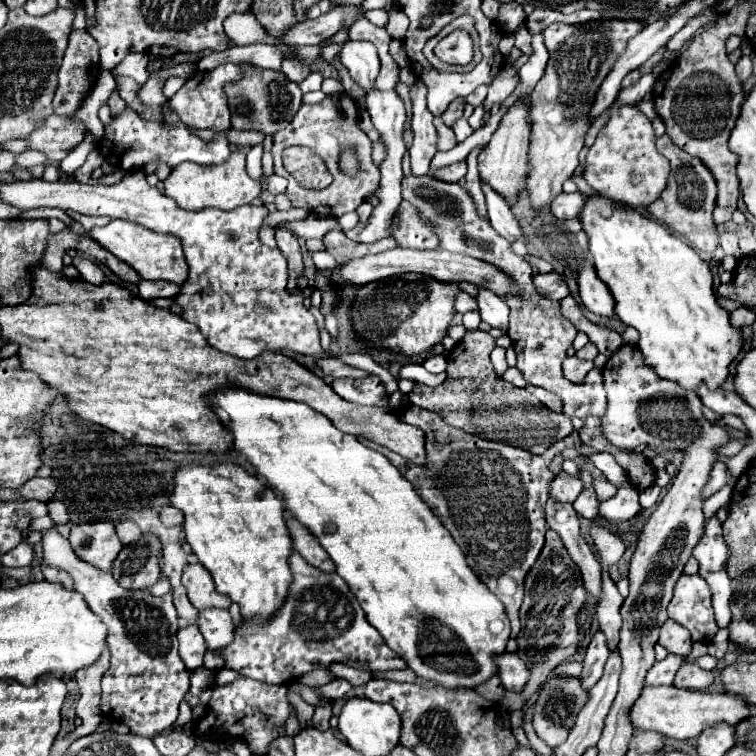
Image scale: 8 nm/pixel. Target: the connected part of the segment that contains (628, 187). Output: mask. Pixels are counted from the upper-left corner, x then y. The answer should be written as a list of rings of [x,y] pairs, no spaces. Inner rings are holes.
[[[614,102],[606,126],[598,132],[594,146],[588,150],[584,180],[608,200],[630,208],[646,208],[666,188],[670,174],[670,164],[656,152],[654,142],[656,136],[650,120],[636,106],[622,106]]]

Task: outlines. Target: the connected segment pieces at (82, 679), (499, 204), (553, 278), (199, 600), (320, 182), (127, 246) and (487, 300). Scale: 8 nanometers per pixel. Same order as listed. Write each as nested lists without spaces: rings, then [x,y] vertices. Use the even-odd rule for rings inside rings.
[[[106,648],[102,652],[102,658],[96,664],[76,672],[76,682],[80,688],[76,714],[80,716],[82,726],[76,727],[76,730],[68,733],[66,736],[68,744],[82,738],[84,734],[92,734],[104,718],[100,712],[100,678],[108,668],[108,660],[110,660],[110,656],[108,656],[108,648]]]
[[[482,184],[482,192],[486,196],[486,208],[492,228],[508,242],[516,242],[516,240],[526,242],[518,220],[510,212],[510,202],[506,202],[494,188],[490,188],[490,184]]]
[[[558,272],[538,274],[538,276],[534,276],[534,284],[538,288],[538,294],[544,298],[550,298],[550,300],[562,300],[570,294],[564,278]]]
[[[188,564],[182,572],[182,584],[196,610],[202,608],[230,608],[232,600],[216,592],[210,572],[202,564]]]
[[[290,146],[284,150],[282,160],[284,160],[284,168],[288,170],[288,174],[296,178],[296,182],[302,188],[320,190],[320,188],[326,188],[334,180],[326,164],[314,152],[310,152],[310,148]]]
[[[112,220],[108,226],[92,228],[90,236],[96,242],[100,242],[106,250],[110,250],[116,258],[120,258],[122,262],[132,266],[140,274],[140,278],[146,278],[146,280],[162,278],[162,280],[176,282],[176,284],[186,282],[188,264],[182,254],[182,244],[180,244],[178,236],[150,232],[148,228],[142,228],[140,224],[126,222],[126,220]]]
[[[478,286],[478,290],[480,290],[480,304],[478,304],[480,318],[486,324],[490,324],[492,328],[500,328],[500,330],[506,332],[510,308],[506,306],[506,302],[500,296],[496,296],[494,292],[490,292],[488,288]]]

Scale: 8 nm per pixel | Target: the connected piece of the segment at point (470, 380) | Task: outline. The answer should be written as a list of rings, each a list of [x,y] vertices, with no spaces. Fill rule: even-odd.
[[[482,330],[466,332],[466,336],[456,344],[456,348],[448,356],[448,378],[446,378],[446,382],[436,386],[436,388],[416,384],[414,390],[408,394],[410,402],[414,406],[438,412],[444,422],[448,422],[450,426],[458,426],[468,434],[476,434],[476,436],[482,436],[482,438],[488,438],[488,440],[494,440],[494,442],[506,442],[510,446],[526,448],[528,452],[534,452],[534,454],[542,454],[554,442],[570,436],[574,432],[572,420],[564,414],[552,412],[552,430],[550,430],[552,434],[550,434],[550,440],[544,440],[544,436],[548,436],[546,428],[542,426],[542,422],[546,422],[544,404],[538,398],[534,398],[532,394],[528,394],[524,388],[516,388],[516,386],[512,386],[512,384],[508,384],[508,382],[504,382],[496,376],[496,372],[490,364],[490,352],[492,350],[494,350],[494,338],[488,332],[482,332]]]

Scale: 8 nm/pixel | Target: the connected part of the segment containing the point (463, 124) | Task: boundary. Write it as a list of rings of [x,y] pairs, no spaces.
[[[458,118],[454,124],[452,124],[452,130],[454,130],[454,134],[456,134],[456,140],[458,142],[462,142],[462,140],[466,140],[474,130],[470,128],[470,124],[468,124],[468,120],[466,118]]]

